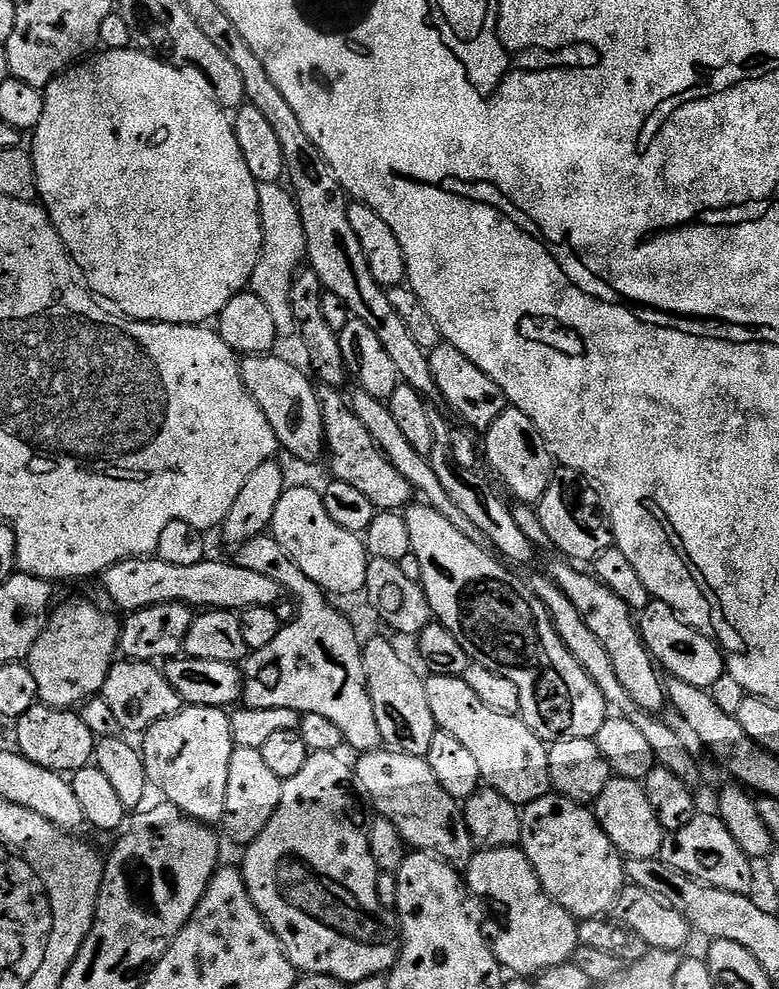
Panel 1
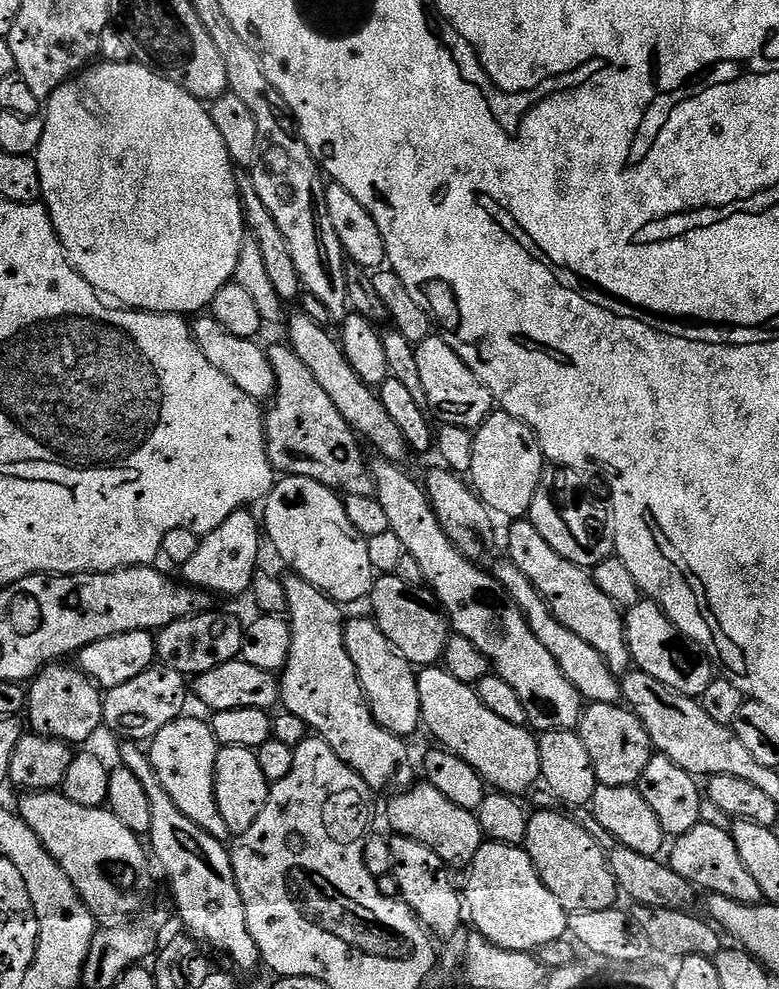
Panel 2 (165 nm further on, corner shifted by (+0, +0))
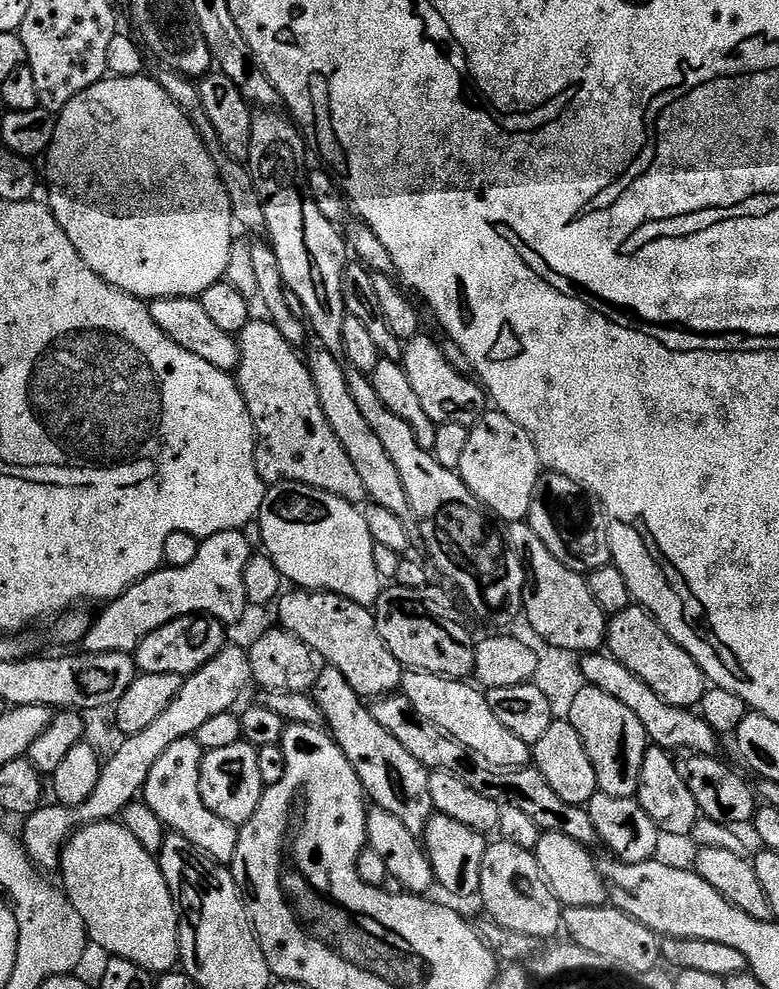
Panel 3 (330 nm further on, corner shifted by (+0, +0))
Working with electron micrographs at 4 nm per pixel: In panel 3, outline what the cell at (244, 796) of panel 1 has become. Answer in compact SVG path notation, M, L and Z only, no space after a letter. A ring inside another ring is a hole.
M243 742L234 746L226 746L223 750L205 752L204 761L200 767L200 789L202 802L218 818L234 825L244 824L258 810L260 799L264 797L262 774L258 770L258 754L256 747Z

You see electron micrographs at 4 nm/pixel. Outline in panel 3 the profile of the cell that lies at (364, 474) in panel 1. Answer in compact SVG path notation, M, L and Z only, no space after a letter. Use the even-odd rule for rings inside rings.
M267 318L249 319L248 325L238 334L238 343L240 365L237 366L234 375L256 431L256 465L265 485L278 484L281 480L293 480L334 494L351 504L363 505L368 500L366 485L362 483L358 470L354 470L350 454L342 450L342 442L338 442L334 430L330 430L330 422L326 422L322 402L318 402L314 378L310 374L305 357L296 353L299 352L297 345L286 342L286 338L282 338L282 330L278 330L278 326L274 326Z

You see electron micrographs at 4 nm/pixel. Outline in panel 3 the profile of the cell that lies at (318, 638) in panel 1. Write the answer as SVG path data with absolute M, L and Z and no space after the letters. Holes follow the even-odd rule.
M324 666L319 669L314 699L322 710L327 731L346 754L350 766L354 766L367 799L375 807L394 814L410 834L423 837L428 819L434 814L428 785L429 769L424 768L422 762L418 762L418 758L414 758L414 754L390 734L390 730L378 726L371 707L352 689L350 682L342 678L337 668Z

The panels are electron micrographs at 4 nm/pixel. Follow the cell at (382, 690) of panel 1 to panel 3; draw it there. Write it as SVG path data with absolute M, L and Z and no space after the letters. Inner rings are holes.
M315 590L285 591L279 597L279 604L279 627L298 637L307 648L312 649L321 661L324 659L325 665L337 668L342 674L342 678L346 678L346 682L350 682L352 689L361 698L391 696L401 687L405 669L398 662L398 658L394 658L394 654L390 654L386 642L382 642L382 634L378 634L375 615L365 605L355 604L353 600L347 600L345 596L339 596L333 592L318 592Z

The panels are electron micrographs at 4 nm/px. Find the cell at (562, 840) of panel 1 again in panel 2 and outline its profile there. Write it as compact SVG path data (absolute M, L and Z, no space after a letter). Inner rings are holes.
M532 812L522 845L534 862L546 890L562 902L569 912L606 910L617 907L616 879L604 856L602 846L580 824L579 819L563 816L560 812Z

